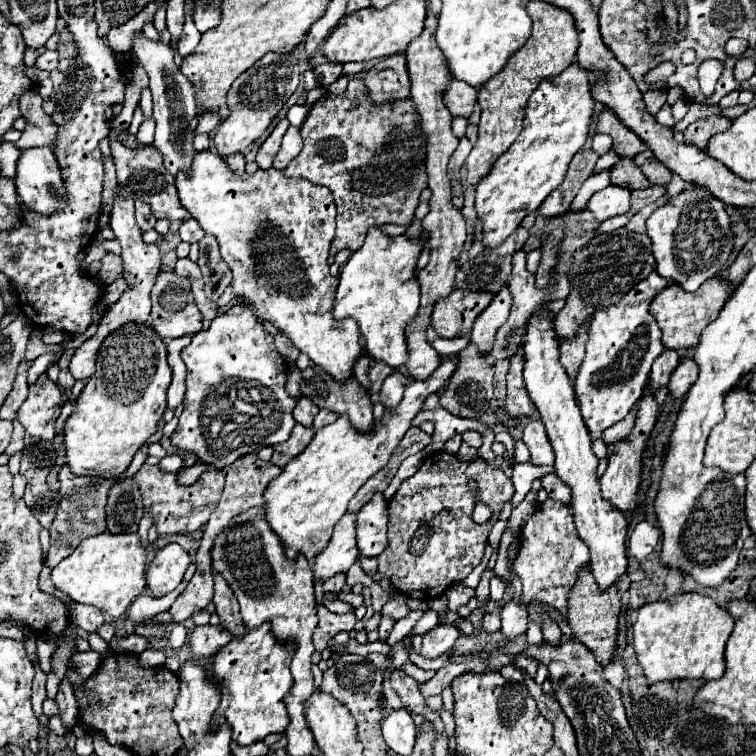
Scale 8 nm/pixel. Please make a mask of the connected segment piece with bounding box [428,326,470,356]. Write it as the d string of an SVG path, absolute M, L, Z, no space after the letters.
M430 326L428 328L428 342L434 346L434 350L440 354L440 356L452 356L452 354L458 354L460 350L468 348L470 346L470 338L468 336L462 336L462 338L440 338L434 328Z

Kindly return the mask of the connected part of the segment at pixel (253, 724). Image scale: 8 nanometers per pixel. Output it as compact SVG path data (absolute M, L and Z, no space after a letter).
M262 624L260 628L250 630L244 638L234 638L222 650L212 656L212 678L220 690L222 714L216 714L210 732L216 732L222 724L232 728L232 742L238 746L248 746L264 740L272 732L284 732L290 722L286 722L288 712L284 696L292 690L292 662L294 648L276 642L270 634L270 626Z

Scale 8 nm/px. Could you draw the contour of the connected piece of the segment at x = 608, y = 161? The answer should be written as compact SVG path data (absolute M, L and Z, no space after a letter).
M610 150L608 154L604 154L598 162L596 162L596 168L594 168L594 174L596 172L600 172L600 170L606 170L606 168L610 168L614 162L618 162L618 154L616 154L616 150Z

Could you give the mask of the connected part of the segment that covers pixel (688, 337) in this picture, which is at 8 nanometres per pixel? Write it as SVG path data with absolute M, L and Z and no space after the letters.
M718 276L708 278L696 292L686 292L678 284L666 286L666 290L662 290L650 304L650 312L654 314L654 318L662 330L664 346L674 348L674 350L696 346L702 330L706 328L706 322L710 322L710 320L714 320L714 316L718 316L718 310L722 310L724 302L730 298L730 294L732 294L732 286L726 284L726 280L722 280Z

